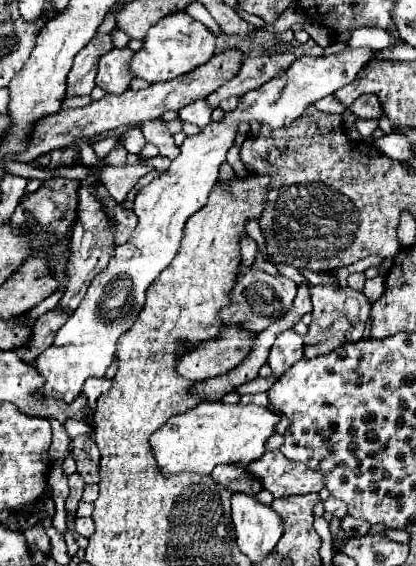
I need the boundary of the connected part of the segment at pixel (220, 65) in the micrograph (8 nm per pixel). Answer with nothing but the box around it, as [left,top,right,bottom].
[17,50,243,162]

